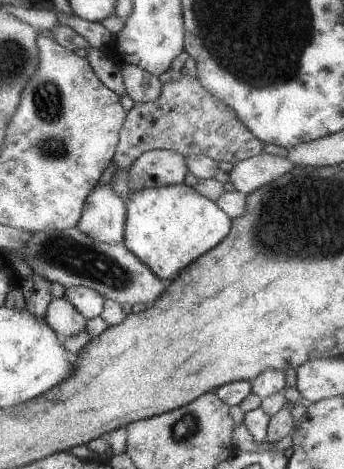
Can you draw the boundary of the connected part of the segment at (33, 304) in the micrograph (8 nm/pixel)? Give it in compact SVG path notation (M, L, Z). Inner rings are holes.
M33 274L29 279L20 279L20 289L25 296L26 311L35 319L45 320L48 305L52 299L50 283L40 275Z

